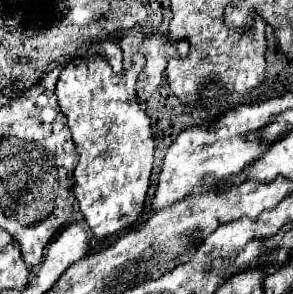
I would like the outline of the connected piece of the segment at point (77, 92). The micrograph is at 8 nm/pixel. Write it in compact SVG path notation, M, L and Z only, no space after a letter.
M95 56L95 58L87 58L83 62L79 62L77 66L67 66L61 70L59 74L59 80L57 80L57 102L59 102L59 108L61 112L67 116L67 122L69 122L69 128L71 128L71 134L73 134L73 142L75 142L75 148L79 152L79 164L75 168L75 198L79 202L79 210L87 222L87 226L93 230L95 238L97 240L105 240L109 236L115 236L119 234L121 230L129 230L133 224L139 224L143 212L145 212L145 200L147 200L147 192L149 192L149 178L151 178L151 168L153 168L153 132L151 132L151 122L149 122L149 116L145 110L141 110L141 104L137 102L137 96L135 96L135 88L133 88L133 82L131 78L127 78L129 72L121 72L121 74L115 74L111 70L111 66L101 58L101 56Z

